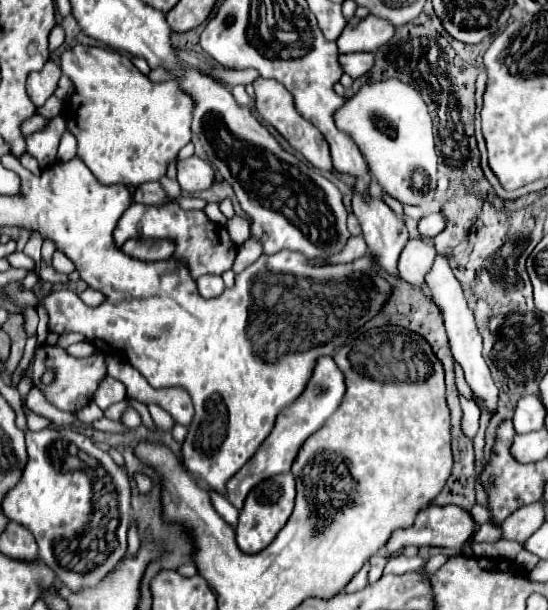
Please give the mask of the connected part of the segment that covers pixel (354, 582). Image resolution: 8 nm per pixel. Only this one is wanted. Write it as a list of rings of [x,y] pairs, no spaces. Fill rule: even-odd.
[[[365,563],[355,575],[353,575],[353,579],[345,585],[345,593],[353,593],[353,591],[359,591],[359,589],[363,589],[365,585],[367,585],[367,571],[369,571],[369,563]]]

